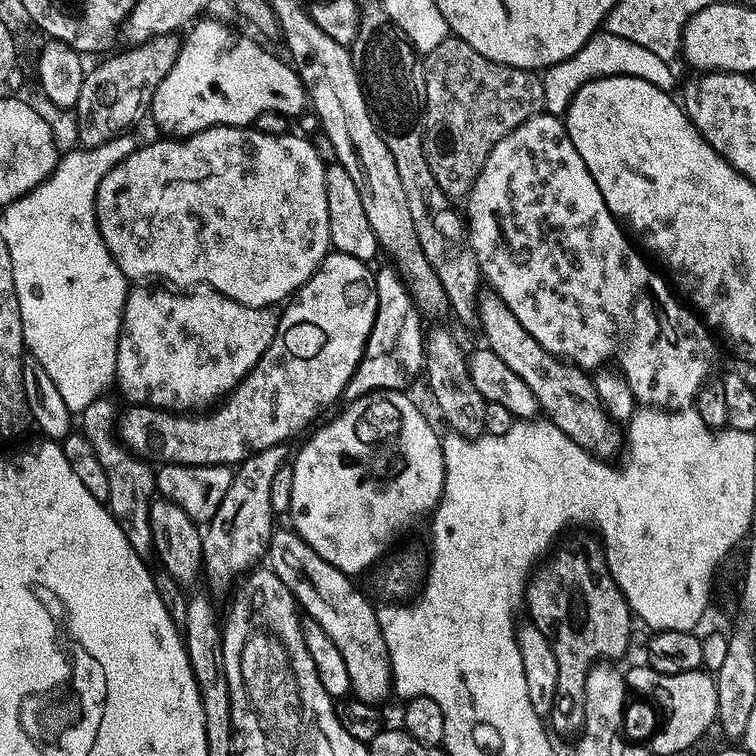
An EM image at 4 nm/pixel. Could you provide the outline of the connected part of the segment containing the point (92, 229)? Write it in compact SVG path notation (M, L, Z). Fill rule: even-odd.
M119 135L116 139L109 141L108 144L102 145L100 148L79 150L80 152L72 152L69 156L67 153L61 159L55 174L45 184L35 188L34 191L26 194L18 202L14 202L9 208L3 209L4 224L2 224L2 231L6 234L6 246L10 246L10 258L14 266L14 286L18 294L18 302L22 310L22 322L24 323L24 343L29 349L48 348L48 344L40 344L40 340L36 340L36 336L40 336L40 332L44 332L44 328L68 328L68 336L72 336L72 344L80 344L80 352L84 352L84 348L92 348L92 336L104 336L104 360L112 360L112 352L120 352L120 331L124 329L124 311L128 301L130 281L127 276L122 274L122 270L114 262L114 258L102 238L98 218L96 217L96 199L98 198L98 190L102 186L102 178L106 178L106 174L110 174L110 170L114 170L122 162L126 162L126 158L130 158L135 154L138 141L132 136L134 135Z

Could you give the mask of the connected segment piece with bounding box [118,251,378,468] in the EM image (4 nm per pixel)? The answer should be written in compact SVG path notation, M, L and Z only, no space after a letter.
M333 251L322 262L314 278L310 278L306 287L300 289L283 309L280 329L270 350L258 362L256 369L236 387L236 391L212 410L217 412L181 414L162 408L132 406L128 416L119 417L120 440L134 455L153 465L177 464L187 468L239 466L250 457L262 454L262 450L287 445L287 440L302 435L304 431L307 433L313 427L311 424L319 418L323 408L341 403L350 378L354 378L358 366L364 361L364 351L374 330L377 314L378 294L373 269L358 258L350 258L350 254Z

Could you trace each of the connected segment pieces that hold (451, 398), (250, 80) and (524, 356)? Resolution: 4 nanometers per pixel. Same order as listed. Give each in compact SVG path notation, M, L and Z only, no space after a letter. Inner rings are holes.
M436 328L426 336L426 377L428 388L436 399L436 408L440 416L449 424L455 435L466 440L478 440L485 435L486 406L489 404L482 394L478 394L478 386L474 386L474 378L470 378L468 365L469 353L460 349L460 344L444 328Z
M201 19L187 33L188 40L186 36L177 64L170 71L169 77L158 87L158 92L154 94L150 120L164 131L161 133L165 137L187 138L197 136L198 133L211 128L247 128L255 125L260 115L271 112L296 118L304 111L309 111L307 87L301 82L291 63L283 64L274 53L267 52L262 45L255 44L248 36L239 36L234 29L227 28L222 21L208 19Z
M490 290L480 297L479 327L484 328L487 347L498 354L498 358L502 358L502 362L506 362L506 366L510 366L510 370L514 370L514 374L518 374L518 378L530 386L530 390L534 390L534 398L538 398L543 415L554 426L558 426L562 434L578 442L578 446L597 458L612 458L619 448L621 451L625 447L626 436L610 419L596 392L593 377L584 369L550 355L542 346L538 346L538 342L534 342L534 338L530 338L530 334L526 334L521 324L512 332L510 328L515 322L504 320L505 308L501 301L490 302Z

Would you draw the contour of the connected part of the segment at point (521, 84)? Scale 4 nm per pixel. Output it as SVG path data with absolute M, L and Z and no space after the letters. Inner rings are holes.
M449 38L438 46L438 50L427 53L422 60L424 81L426 82L426 106L424 107L424 149L430 162L430 170L434 170L434 178L438 186L453 202L467 201L472 195L472 187L482 174L490 154L494 154L494 146L502 142L518 126L522 126L532 116L541 115L545 111L544 81L536 72L527 72L514 66L506 66L498 62L490 62L490 58L482 58L474 46L455 38Z

